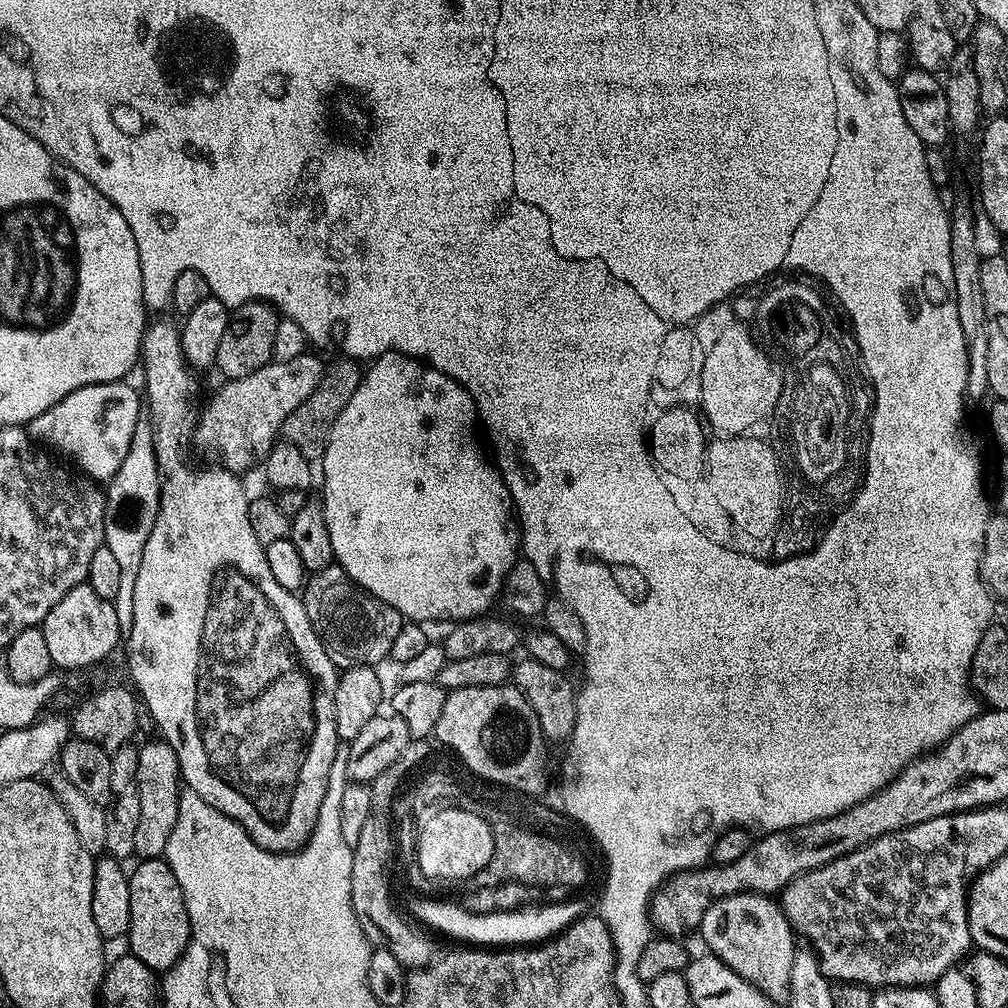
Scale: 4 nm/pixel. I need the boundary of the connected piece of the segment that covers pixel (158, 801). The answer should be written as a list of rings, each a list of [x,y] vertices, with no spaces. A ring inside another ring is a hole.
[[[155,738],[138,748],[138,827],[134,830],[134,853],[140,860],[154,860],[163,857],[166,842],[178,822],[178,802],[182,791],[182,777],[178,754],[167,740]]]

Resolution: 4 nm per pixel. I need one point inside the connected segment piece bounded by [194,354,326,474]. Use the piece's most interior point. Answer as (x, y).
(246, 416)

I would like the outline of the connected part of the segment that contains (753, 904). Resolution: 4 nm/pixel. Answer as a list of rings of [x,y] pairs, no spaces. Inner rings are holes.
[[[741,892],[738,896],[724,896],[716,900],[706,910],[698,929],[699,935],[704,935],[704,944],[709,953],[718,957],[734,974],[742,974],[746,982],[758,986],[762,994],[777,1002],[783,1001],[788,995],[790,986],[790,966],[794,964],[796,942],[794,942],[794,929],[784,917],[779,903],[771,895],[759,892]]]

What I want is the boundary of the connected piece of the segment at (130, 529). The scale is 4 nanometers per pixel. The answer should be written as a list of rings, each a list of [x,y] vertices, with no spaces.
[[[142,418],[134,430],[130,450],[126,458],[106,484],[104,498],[104,542],[118,561],[122,582],[118,586],[118,598],[111,602],[114,614],[118,614],[121,633],[128,633],[134,626],[134,582],[138,579],[138,566],[142,566],[142,550],[146,550],[146,538],[154,530],[156,515],[160,509],[160,471],[156,461],[156,451],[152,445],[152,425]]]

